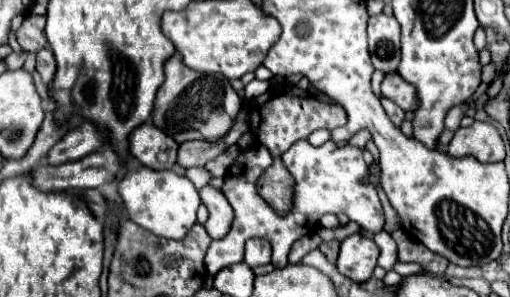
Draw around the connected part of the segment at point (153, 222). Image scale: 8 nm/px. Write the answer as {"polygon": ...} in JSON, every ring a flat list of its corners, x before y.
{"polygon":[[130,166,126,176,118,184,118,192,126,206,126,214,132,222,150,230,156,236,172,238,172,240,180,240,188,234,188,230,196,222,196,210,202,202,198,190,186,176,180,176,174,170,156,172,146,166,138,166,138,168]]}

